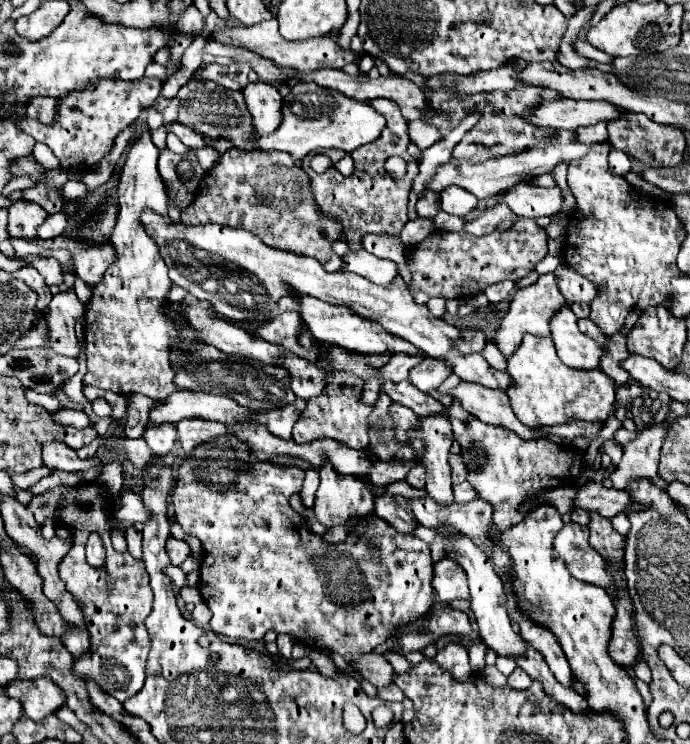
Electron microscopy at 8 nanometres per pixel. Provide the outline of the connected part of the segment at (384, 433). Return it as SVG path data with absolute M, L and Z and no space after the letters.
M380 392L380 398L376 400L376 404L372 406L370 412L370 444L368 448L374 448L374 452L378 452L378 456L382 456L382 460L394 460L394 456L398 456L402 460L411 461L414 456L412 448L398 448L398 444L394 444L394 432L390 432L390 396L386 396L386 392Z

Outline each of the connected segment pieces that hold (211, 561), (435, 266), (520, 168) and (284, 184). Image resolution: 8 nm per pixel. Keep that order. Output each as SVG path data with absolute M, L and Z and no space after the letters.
M232 432L214 436L210 442L198 444L192 452L194 454L182 458L182 464L178 466L172 500L180 526L202 542L204 558L198 586L204 602L212 610L210 628L218 638L236 644L260 640L272 630L276 634L290 634L296 642L314 650L358 658L372 652L378 644L384 644L398 624L428 614L436 600L430 584L434 566L430 544L412 534L394 532L394 528L378 516L366 520L366 534L378 544L376 550L364 542L366 536L348 536L342 544L330 544L322 534L312 532L306 520L290 506L290 496L300 494L302 490L304 470L258 460L254 452L250 452L250 446Z
M518 220L508 230L496 230L488 236L472 236L466 232L436 230L422 240L414 256L408 260L412 272L410 292L418 304L426 304L434 296L460 298L484 292L488 286L504 280L520 280L536 268L548 254L548 232L534 220Z
M536 144L534 148L528 148L516 156L500 156L500 158L486 160L482 164L450 160L436 170L436 176L428 188L434 192L442 192L444 188L456 184L456 186L472 192L476 198L484 200L494 194L510 190L514 184L524 182L526 176L540 176L540 174L552 172L562 162L570 164L572 160L580 160L582 156L586 156L586 152L590 152L590 146L586 146L586 144Z
M238 148L224 152L218 164L204 176L196 200L182 214L182 222L246 228L266 246L316 258L326 272L342 268L342 260L332 250L332 244L342 240L342 222L318 208L310 176L286 152L242 152Z

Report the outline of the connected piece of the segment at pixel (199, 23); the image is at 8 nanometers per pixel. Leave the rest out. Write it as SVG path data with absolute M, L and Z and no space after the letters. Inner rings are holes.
M190 4L190 8L186 8L186 12L182 12L182 20L178 20L178 24L174 26L174 34L188 32L196 38L200 34L200 30L204 28L204 24L206 24L206 20L200 14L200 10L194 4Z

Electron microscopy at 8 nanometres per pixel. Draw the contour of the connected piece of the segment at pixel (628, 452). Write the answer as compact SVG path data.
M666 422L654 424L640 432L636 440L624 446L624 458L609 474L613 487L624 490L630 478L652 478L654 484L664 486L666 482L658 474L660 450L670 425Z

